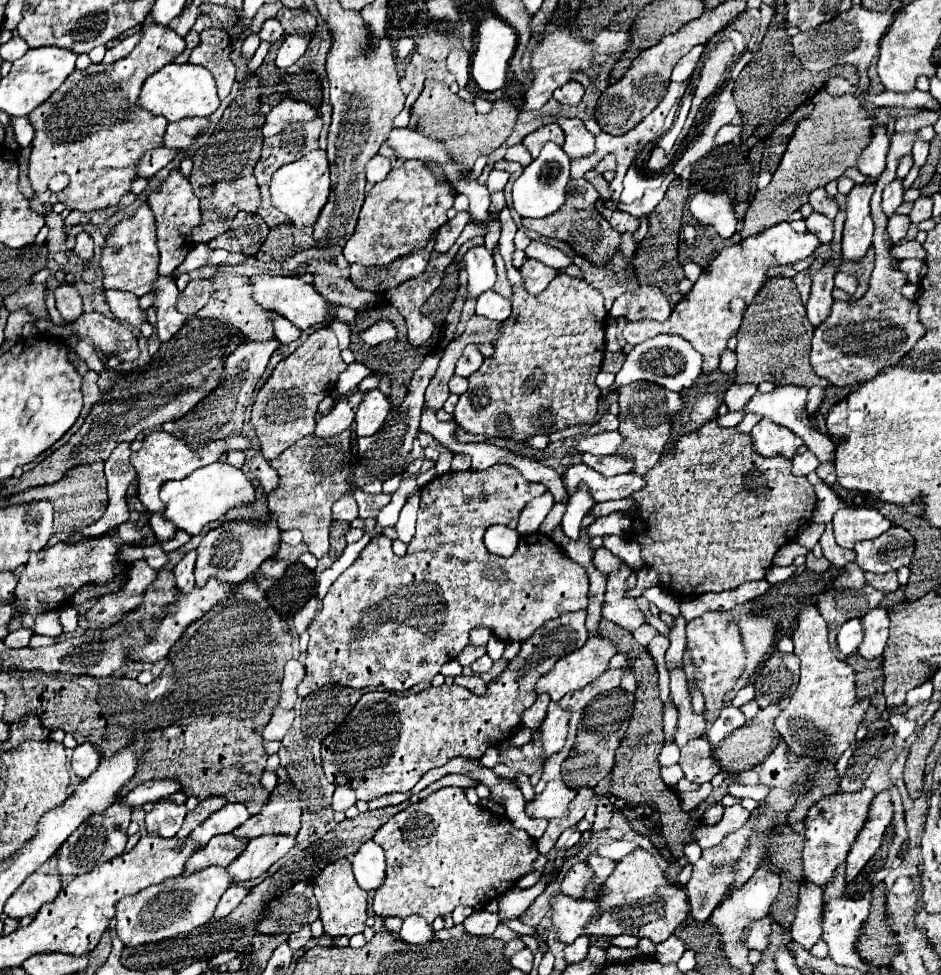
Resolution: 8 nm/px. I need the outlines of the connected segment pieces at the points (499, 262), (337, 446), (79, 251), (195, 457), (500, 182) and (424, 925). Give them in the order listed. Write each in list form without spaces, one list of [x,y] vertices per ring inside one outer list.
[[[499,249],[493,250],[493,259],[495,262],[495,268],[497,272],[497,281],[493,286],[493,290],[503,296],[505,299],[509,300],[512,296],[512,286],[509,283],[506,276],[505,263],[502,256],[499,253]]]
[[[345,430],[337,436],[319,438],[307,436],[289,446],[279,458],[269,462],[279,474],[279,486],[269,494],[269,512],[277,516],[281,530],[299,528],[303,532],[303,542],[309,552],[317,558],[323,558],[329,550],[329,524],[331,524],[331,506],[343,496],[351,494],[361,506],[361,518],[377,518],[379,510],[391,502],[392,495],[380,493],[365,494],[349,482],[353,472],[353,454],[351,454],[351,430]]]
[[[81,232],[79,236],[77,236],[77,244],[75,244],[75,248],[73,248],[73,252],[75,252],[75,256],[79,258],[79,260],[83,260],[83,262],[91,262],[93,260],[93,238],[87,234],[87,232]]]
[[[165,430],[149,432],[149,434],[145,436],[145,440],[143,440],[141,450],[137,450],[137,452],[131,454],[131,464],[135,466],[135,470],[137,470],[137,480],[139,480],[137,496],[139,496],[139,500],[143,502],[145,512],[147,512],[147,514],[141,514],[141,518],[137,520],[137,526],[143,528],[143,526],[149,522],[149,514],[157,514],[157,512],[163,512],[163,510],[165,510],[165,504],[163,504],[161,498],[159,498],[161,484],[165,484],[167,480],[181,480],[181,478],[189,476],[193,470],[217,462],[217,460],[219,460],[223,454],[227,454],[227,452],[233,452],[233,450],[249,450],[249,448],[251,448],[251,440],[249,440],[243,432],[231,432],[227,438],[209,442],[207,446],[203,446],[203,448],[199,448],[199,450],[191,450],[183,440],[173,438],[173,436],[167,434]]]
[[[493,170],[491,174],[489,174],[489,180],[487,180],[487,188],[489,188],[489,192],[497,192],[497,190],[503,190],[505,188],[505,184],[507,184],[507,180],[509,180],[509,172],[503,172],[503,170]]]
[[[409,916],[403,920],[403,928],[401,928],[401,940],[405,940],[407,944],[427,944],[433,940],[435,930],[433,924],[427,922],[421,916]]]

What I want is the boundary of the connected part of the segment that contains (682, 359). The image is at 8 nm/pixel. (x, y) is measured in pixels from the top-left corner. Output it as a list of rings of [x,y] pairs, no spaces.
[[[659,334],[651,340],[645,340],[641,344],[637,344],[625,358],[625,364],[615,376],[614,383],[606,390],[601,392],[600,396],[607,396],[610,392],[616,391],[623,385],[631,384],[631,382],[655,382],[663,388],[675,390],[675,392],[683,392],[687,390],[695,378],[701,374],[701,364],[703,364],[703,356],[681,336],[667,336],[667,334]]]

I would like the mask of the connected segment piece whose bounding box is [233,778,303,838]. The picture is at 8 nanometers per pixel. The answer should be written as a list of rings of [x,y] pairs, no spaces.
[[[289,778],[283,782],[279,780],[265,806],[233,834],[239,838],[257,838],[263,834],[297,836],[301,828],[301,812],[303,802],[299,800],[299,790]]]

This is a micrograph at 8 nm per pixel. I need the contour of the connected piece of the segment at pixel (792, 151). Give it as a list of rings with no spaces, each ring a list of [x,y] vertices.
[[[817,92],[813,102],[815,102],[813,114],[801,120],[801,124],[797,126],[781,158],[781,164],[773,174],[773,180],[769,182],[767,188],[755,192],[755,198],[743,220],[743,230],[739,232],[741,238],[757,236],[765,228],[771,228],[773,224],[787,222],[793,212],[797,212],[803,204],[809,202],[809,194],[815,188],[825,188],[831,180],[843,176],[847,168],[857,166],[857,156],[861,156],[865,144],[869,144],[871,118],[887,126],[889,118],[901,118],[923,110],[923,108],[877,108],[873,114],[869,114],[867,108],[861,106],[853,96],[835,98],[829,96],[827,92]]]

